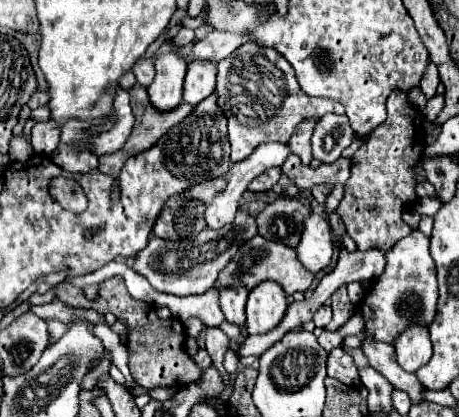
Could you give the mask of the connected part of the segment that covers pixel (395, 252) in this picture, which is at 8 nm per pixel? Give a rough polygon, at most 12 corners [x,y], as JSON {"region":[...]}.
{"region":[[418,229],[386,253],[358,305],[366,337],[394,343],[436,317],[436,267]]}

